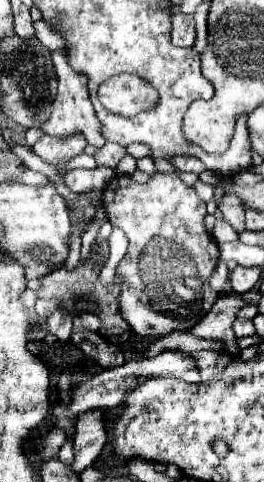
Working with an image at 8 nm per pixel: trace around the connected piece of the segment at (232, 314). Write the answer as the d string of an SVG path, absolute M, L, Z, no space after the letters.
M221 295L217 299L217 303L213 305L213 309L189 331L203 339L219 339L227 345L227 351L231 355L239 355L239 349L235 343L235 333L233 333L233 323L237 319L239 309L245 305L247 305L247 301L241 297Z

